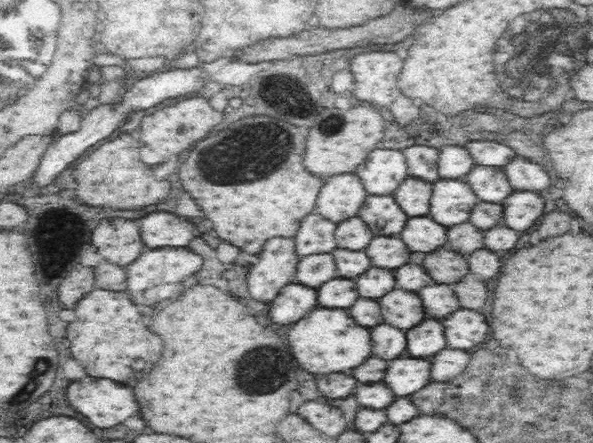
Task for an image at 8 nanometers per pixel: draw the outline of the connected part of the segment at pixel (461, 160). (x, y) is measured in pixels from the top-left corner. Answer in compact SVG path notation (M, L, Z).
M456 145L442 146L439 154L438 173L444 179L464 179L475 165L474 158L465 147Z

